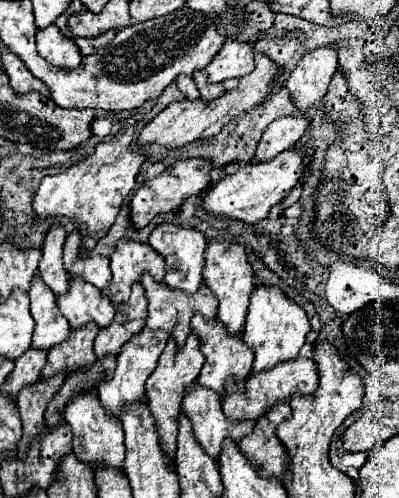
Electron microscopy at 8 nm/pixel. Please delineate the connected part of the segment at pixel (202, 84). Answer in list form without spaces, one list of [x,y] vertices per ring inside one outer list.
[[[200,70],[200,72],[194,74],[194,82],[196,82],[196,86],[200,90],[200,98],[204,102],[212,102],[218,96],[222,96],[224,92],[228,92],[228,90],[232,90],[232,88],[238,86],[238,80],[226,80],[226,82],[220,82],[220,84],[210,84],[206,80],[206,76],[204,76],[204,70]]]

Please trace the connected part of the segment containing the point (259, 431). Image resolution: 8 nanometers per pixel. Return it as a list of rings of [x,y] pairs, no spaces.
[[[288,402],[276,404],[276,408],[270,408],[268,414],[256,422],[252,436],[246,436],[246,440],[240,440],[238,444],[240,452],[262,478],[282,480],[288,468],[288,452],[276,436],[276,428],[288,420],[288,416],[292,416]]]

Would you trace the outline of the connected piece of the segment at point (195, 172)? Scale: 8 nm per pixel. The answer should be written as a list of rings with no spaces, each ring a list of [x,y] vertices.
[[[180,160],[176,162],[176,166],[164,170],[160,176],[154,176],[150,180],[146,180],[136,192],[134,198],[130,202],[130,220],[132,226],[136,230],[142,230],[144,226],[148,226],[158,214],[166,214],[166,212],[176,212],[188,198],[192,196],[200,196],[202,190],[208,186],[210,182],[210,164],[206,160]]]

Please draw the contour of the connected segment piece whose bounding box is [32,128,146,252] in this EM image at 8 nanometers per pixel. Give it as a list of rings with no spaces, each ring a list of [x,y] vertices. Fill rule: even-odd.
[[[124,128],[110,142],[98,144],[94,154],[88,156],[86,160],[74,164],[62,174],[44,176],[32,200],[34,220],[40,222],[46,218],[70,218],[76,224],[86,226],[84,248],[90,252],[94,244],[102,236],[106,236],[106,232],[114,224],[122,200],[134,188],[134,180],[140,172],[142,162],[146,160],[144,154],[132,148],[132,142],[134,142],[134,128]]]

